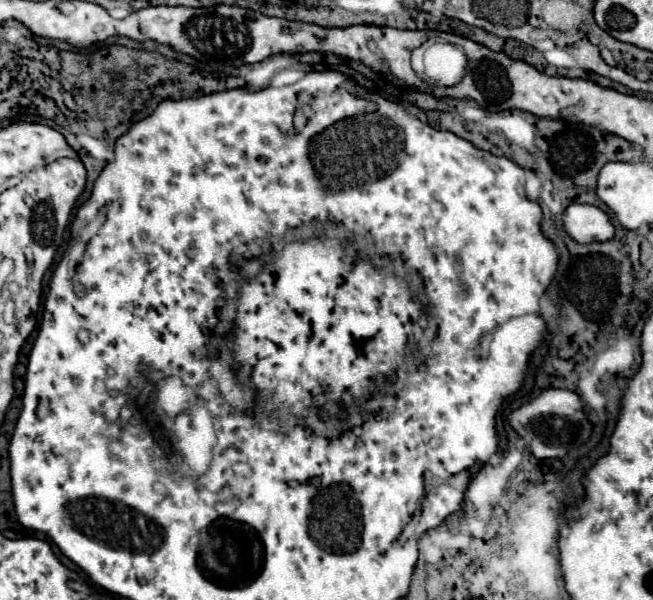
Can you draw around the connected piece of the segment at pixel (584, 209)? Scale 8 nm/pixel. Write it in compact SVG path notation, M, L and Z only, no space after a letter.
M569 205L563 215L563 225L577 243L609 241L615 237L615 225L609 215L595 205Z

